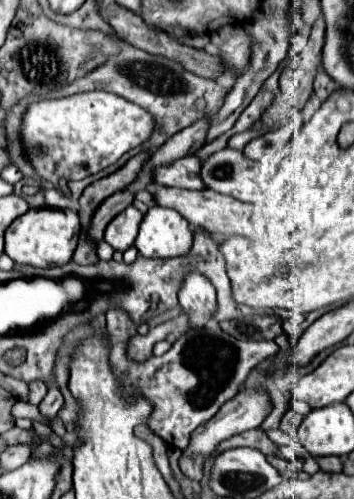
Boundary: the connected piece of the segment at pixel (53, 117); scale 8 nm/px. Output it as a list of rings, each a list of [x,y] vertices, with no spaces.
[[[97,90],[97,92],[83,92],[83,94],[67,96],[61,100],[41,100],[41,102],[31,104],[23,118],[23,146],[35,172],[43,180],[55,184],[59,178],[83,180],[91,174],[105,170],[107,166],[115,164],[125,152],[149,140],[149,136],[153,134],[153,128],[155,128],[155,118],[151,118],[151,114],[145,112],[141,106],[127,102],[125,98],[117,94]]]

